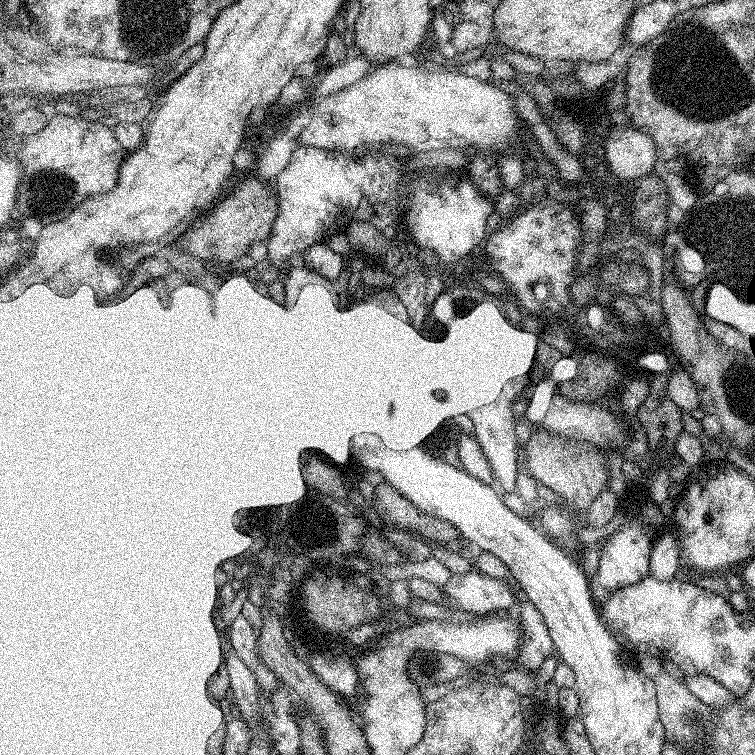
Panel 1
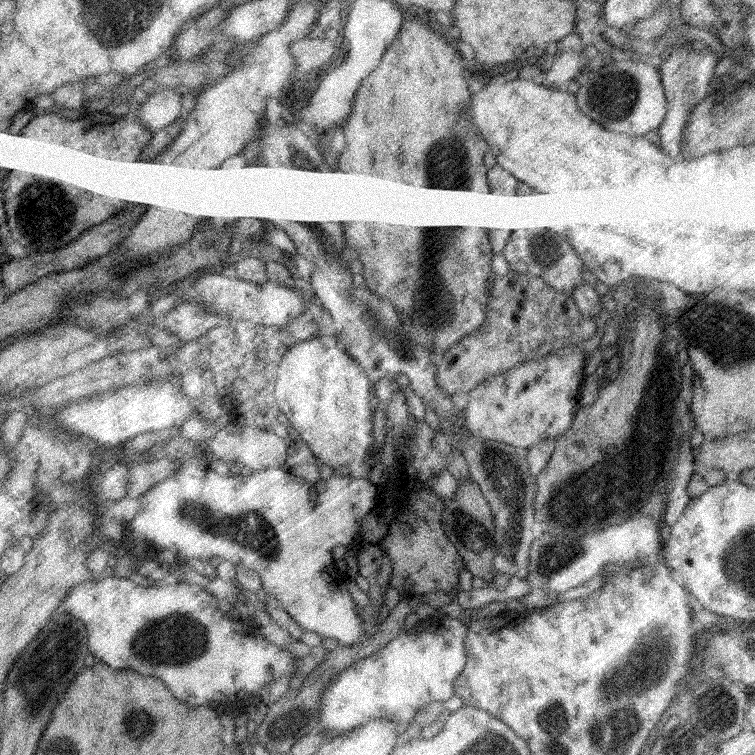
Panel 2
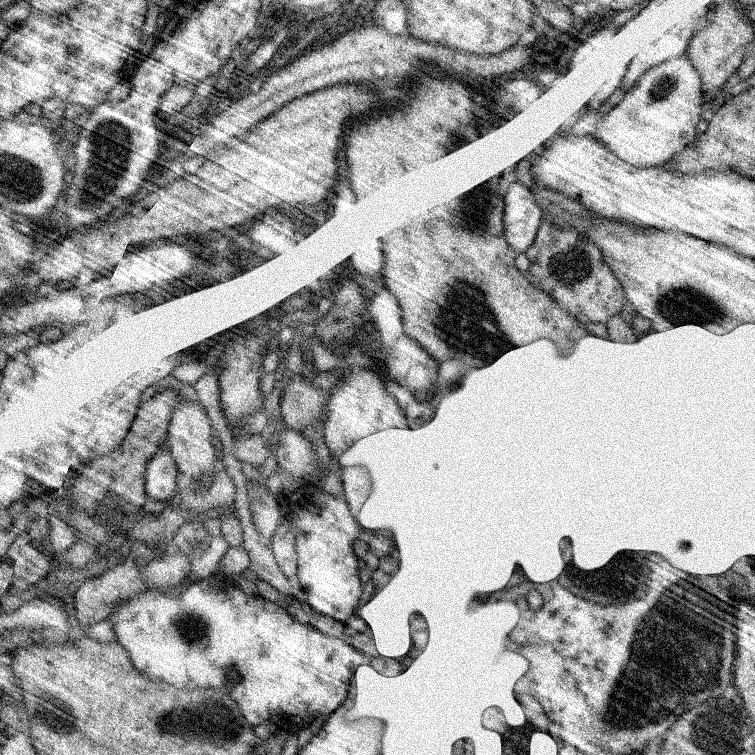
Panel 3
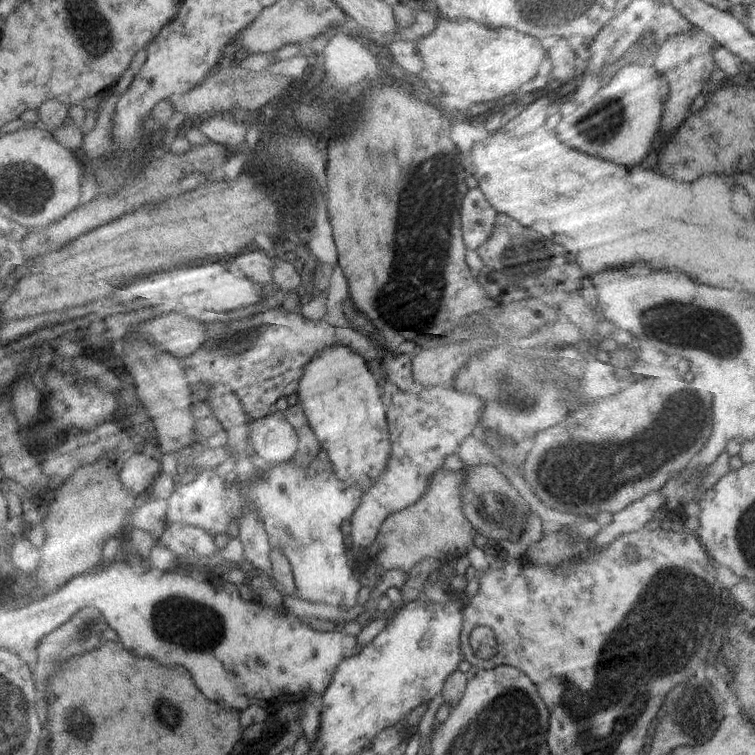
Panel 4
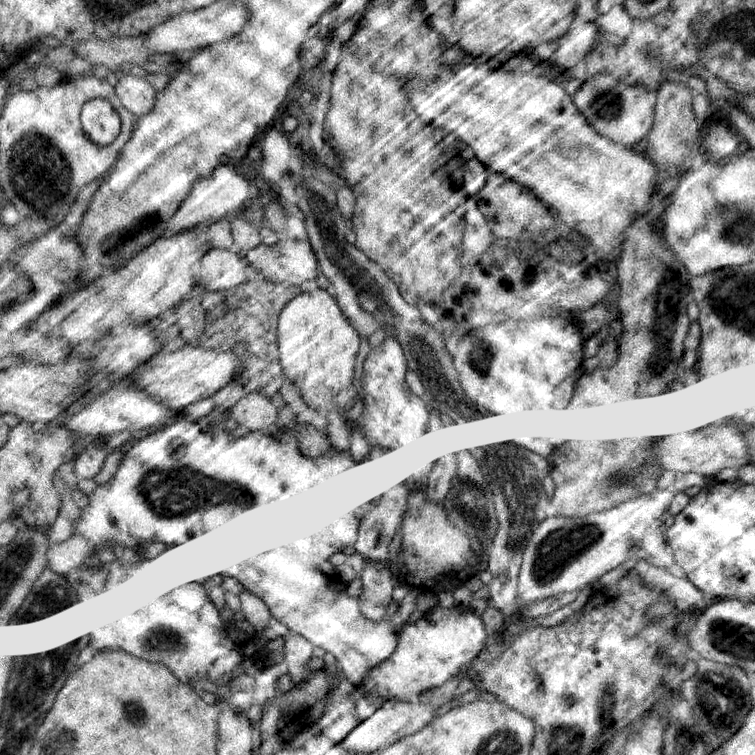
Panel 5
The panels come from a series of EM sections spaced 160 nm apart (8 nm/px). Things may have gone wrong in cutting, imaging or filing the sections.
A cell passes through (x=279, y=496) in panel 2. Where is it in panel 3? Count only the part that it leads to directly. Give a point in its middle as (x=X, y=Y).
(x=330, y=570)

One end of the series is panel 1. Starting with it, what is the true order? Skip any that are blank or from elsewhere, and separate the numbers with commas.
1, 5, 2, 4, 3

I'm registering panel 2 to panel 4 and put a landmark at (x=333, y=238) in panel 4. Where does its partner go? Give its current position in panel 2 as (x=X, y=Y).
(x=349, y=249)

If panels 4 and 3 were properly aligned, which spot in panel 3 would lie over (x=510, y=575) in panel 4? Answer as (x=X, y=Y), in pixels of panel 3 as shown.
(x=522, y=597)

